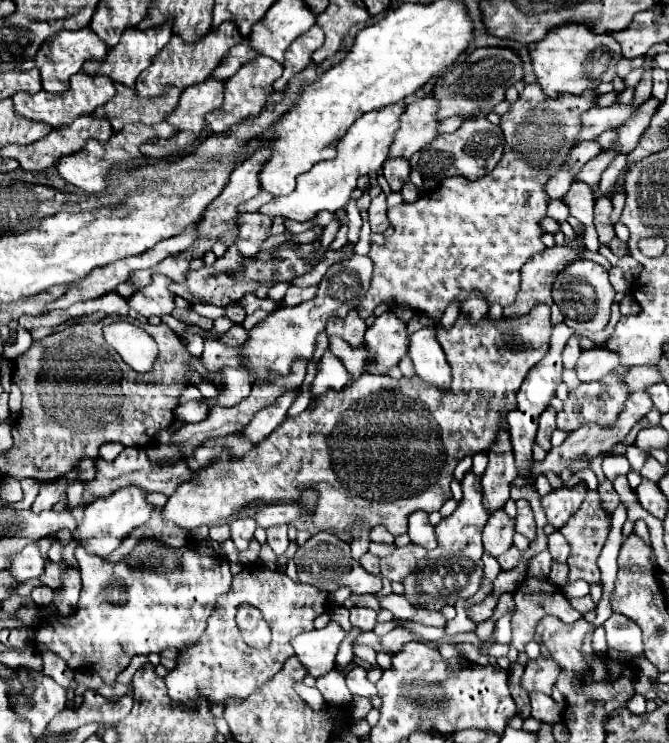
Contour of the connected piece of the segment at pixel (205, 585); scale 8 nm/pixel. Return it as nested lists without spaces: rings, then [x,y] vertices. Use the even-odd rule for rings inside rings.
[[[81,545],[75,549],[75,557],[83,583],[105,583],[105,587],[83,585],[77,611],[67,617],[45,617],[37,627],[35,645],[37,651],[51,649],[73,669],[95,671],[107,685],[129,665],[133,655],[161,653],[169,647],[183,651],[197,643],[205,631],[215,599],[225,595],[233,581],[225,559],[201,557],[191,547],[177,549],[181,565],[175,573],[139,571],[127,567],[123,561],[107,563],[99,557],[83,557]],[[129,581],[135,581],[135,586],[129,587]],[[107,595],[123,595],[123,605],[107,601]]]

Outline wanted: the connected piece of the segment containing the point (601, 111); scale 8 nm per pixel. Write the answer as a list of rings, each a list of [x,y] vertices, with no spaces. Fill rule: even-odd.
[[[615,103],[611,107],[593,107],[589,109],[581,119],[583,119],[583,129],[579,139],[595,139],[599,137],[603,131],[607,129],[617,129],[621,127],[621,123],[625,123],[625,119],[629,119],[629,115],[633,115],[633,111],[637,111],[639,105],[625,105],[625,103]]]

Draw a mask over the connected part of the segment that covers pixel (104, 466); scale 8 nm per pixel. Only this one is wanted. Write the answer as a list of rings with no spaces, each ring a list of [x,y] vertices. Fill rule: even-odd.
[[[125,447],[125,449],[117,455],[117,459],[113,459],[113,461],[97,459],[97,469],[99,469],[99,475],[97,475],[93,481],[87,481],[87,483],[85,483],[83,503],[91,503],[93,499],[107,497],[107,495],[111,495],[113,491],[117,491],[119,487],[127,487],[127,485],[139,485],[139,487],[143,487],[145,491],[159,491],[159,493],[163,493],[163,495],[171,495],[181,483],[187,483],[189,479],[195,479],[195,477],[197,477],[197,471],[191,469],[185,459],[179,459],[177,463],[165,463],[165,465],[161,465],[161,467],[151,465],[151,463],[147,461],[147,457],[141,455],[141,447]]]

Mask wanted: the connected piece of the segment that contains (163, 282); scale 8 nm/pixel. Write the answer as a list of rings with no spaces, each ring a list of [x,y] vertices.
[[[153,275],[151,283],[139,291],[135,291],[127,303],[143,317],[161,317],[169,315],[175,309],[175,295],[169,291],[171,279],[163,275]]]

